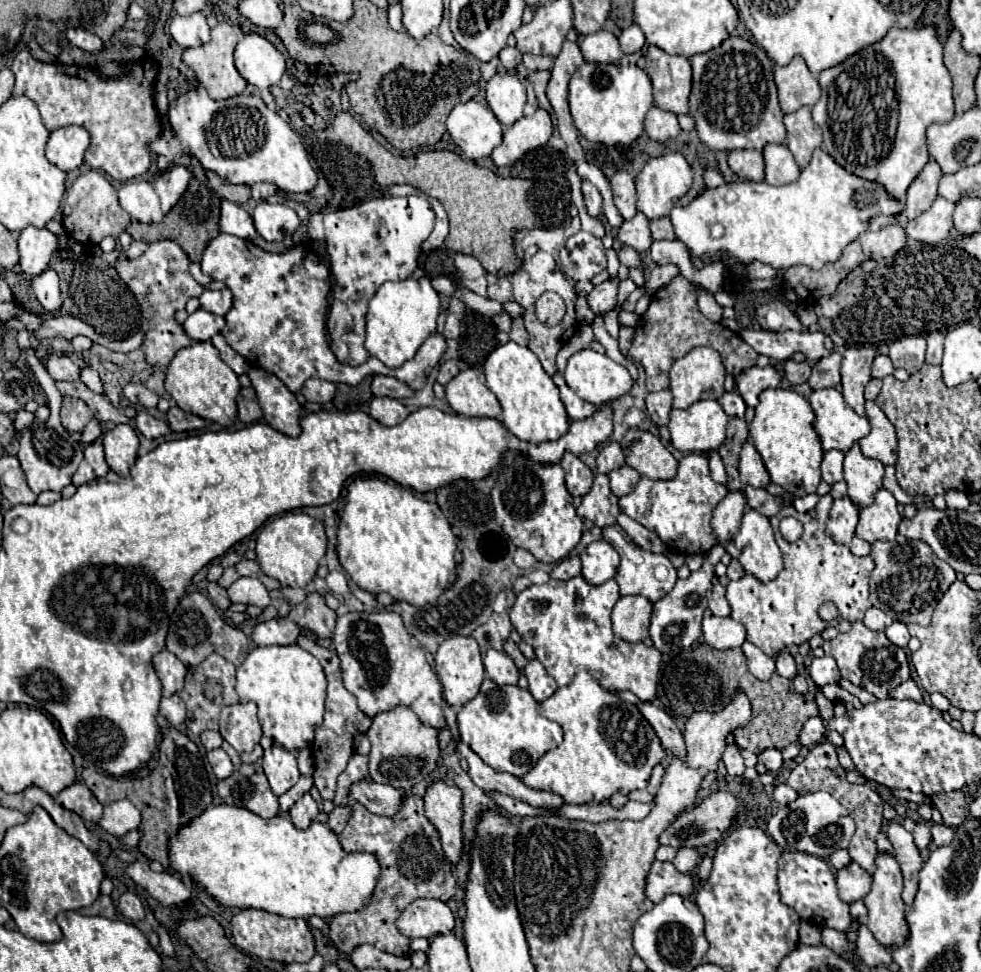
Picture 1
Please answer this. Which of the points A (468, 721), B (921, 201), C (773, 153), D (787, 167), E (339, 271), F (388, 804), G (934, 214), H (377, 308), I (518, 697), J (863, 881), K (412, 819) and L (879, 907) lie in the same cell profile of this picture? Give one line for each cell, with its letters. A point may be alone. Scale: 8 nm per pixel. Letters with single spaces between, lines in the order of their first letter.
A I
B
C D
E
F
G
H
J
K
L

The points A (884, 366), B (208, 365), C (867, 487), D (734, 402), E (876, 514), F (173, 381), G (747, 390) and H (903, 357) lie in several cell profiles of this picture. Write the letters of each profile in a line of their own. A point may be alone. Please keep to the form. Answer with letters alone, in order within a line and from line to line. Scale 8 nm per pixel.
A
B F
C
D
E
G
H

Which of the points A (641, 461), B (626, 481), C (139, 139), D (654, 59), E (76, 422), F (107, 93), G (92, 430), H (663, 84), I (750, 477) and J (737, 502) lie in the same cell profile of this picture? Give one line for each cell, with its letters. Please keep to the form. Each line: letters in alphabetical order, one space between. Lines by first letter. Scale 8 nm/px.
A
B
C F
D H
E
G
I
J

